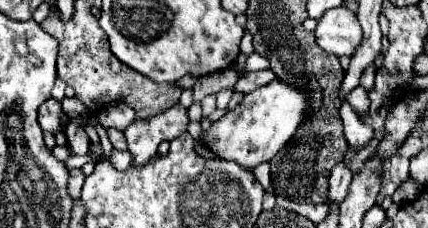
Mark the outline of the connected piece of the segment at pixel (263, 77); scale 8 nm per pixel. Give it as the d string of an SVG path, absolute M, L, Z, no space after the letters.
M264 69L264 71L256 71L256 73L248 73L248 75L244 75L242 79L238 79L236 81L236 85L234 85L234 93L242 93L242 95L248 95L248 93L252 93L254 89L258 89L258 87L262 87L262 85L268 85L270 81L274 81L276 79L276 75L272 75L272 71L270 69Z

